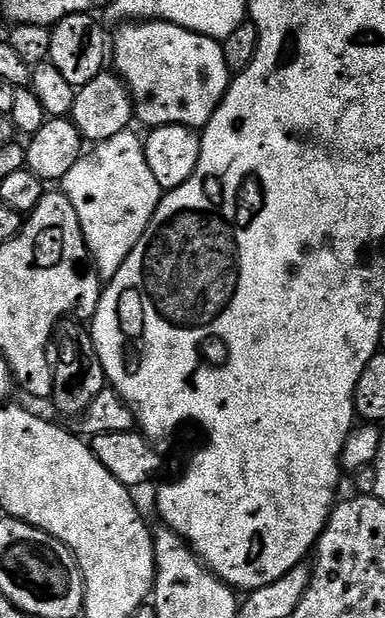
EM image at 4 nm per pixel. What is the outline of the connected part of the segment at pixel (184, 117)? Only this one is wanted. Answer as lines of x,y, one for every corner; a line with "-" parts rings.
127,21
118,28
119,31
109,43
109,55
115,59
114,74
127,85
131,94
131,106
136,120
139,119
147,129
181,125
192,129
202,129
213,117
217,105
231,84
233,73
225,65
225,53
222,42
204,35
193,33
184,27
158,21

